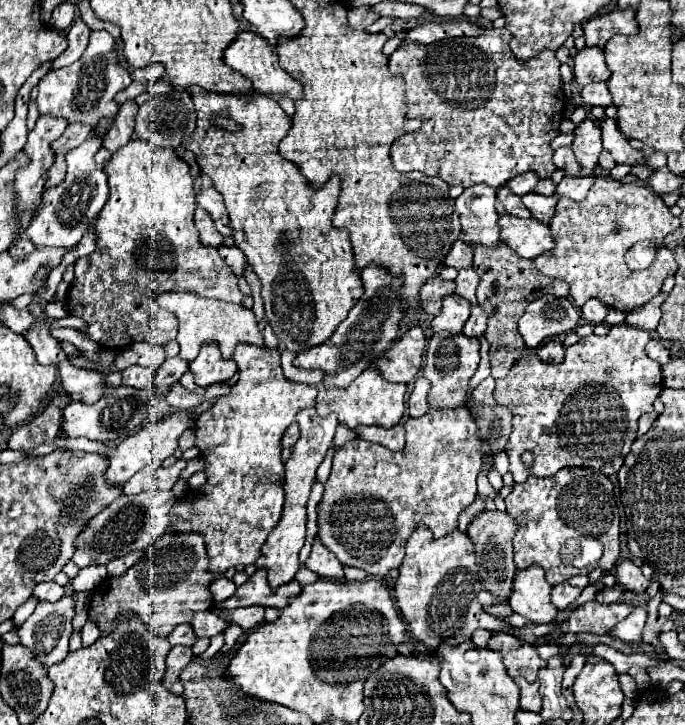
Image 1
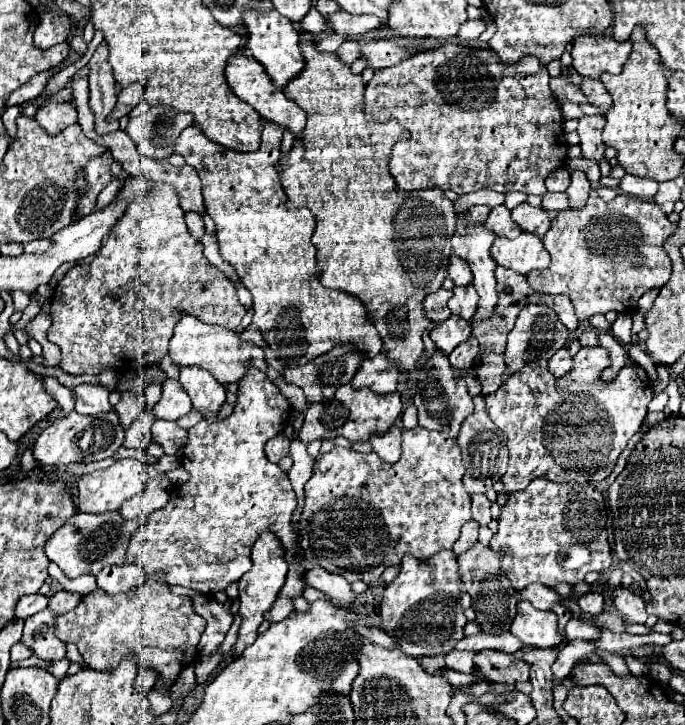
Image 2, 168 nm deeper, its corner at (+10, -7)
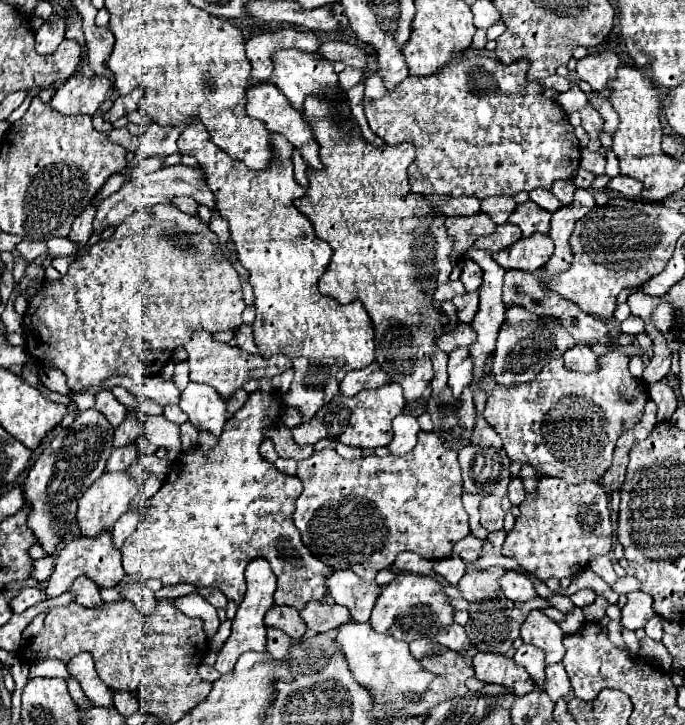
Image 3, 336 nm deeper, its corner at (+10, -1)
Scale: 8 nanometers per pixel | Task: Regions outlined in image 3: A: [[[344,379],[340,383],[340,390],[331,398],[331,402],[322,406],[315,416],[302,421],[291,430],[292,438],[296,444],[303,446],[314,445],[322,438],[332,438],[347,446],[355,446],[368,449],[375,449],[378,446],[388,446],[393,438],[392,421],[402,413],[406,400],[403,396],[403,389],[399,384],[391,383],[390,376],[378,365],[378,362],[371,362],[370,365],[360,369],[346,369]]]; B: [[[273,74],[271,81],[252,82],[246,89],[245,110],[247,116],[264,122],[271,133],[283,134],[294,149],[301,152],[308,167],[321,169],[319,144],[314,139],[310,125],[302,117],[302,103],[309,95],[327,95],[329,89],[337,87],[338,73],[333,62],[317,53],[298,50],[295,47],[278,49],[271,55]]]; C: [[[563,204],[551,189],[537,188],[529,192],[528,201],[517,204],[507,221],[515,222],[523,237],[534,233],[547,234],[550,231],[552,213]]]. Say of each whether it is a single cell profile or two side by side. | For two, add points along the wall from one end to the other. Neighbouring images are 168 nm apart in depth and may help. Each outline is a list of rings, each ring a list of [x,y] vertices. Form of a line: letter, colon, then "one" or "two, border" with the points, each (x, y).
A: two, border (391, 383), (386, 383), (379, 387), (360, 389), (353, 395), (339, 392)
B: two, border (271, 80), (286, 99), (300, 111)
C: two, border (528, 199), (540, 205), (551, 213)

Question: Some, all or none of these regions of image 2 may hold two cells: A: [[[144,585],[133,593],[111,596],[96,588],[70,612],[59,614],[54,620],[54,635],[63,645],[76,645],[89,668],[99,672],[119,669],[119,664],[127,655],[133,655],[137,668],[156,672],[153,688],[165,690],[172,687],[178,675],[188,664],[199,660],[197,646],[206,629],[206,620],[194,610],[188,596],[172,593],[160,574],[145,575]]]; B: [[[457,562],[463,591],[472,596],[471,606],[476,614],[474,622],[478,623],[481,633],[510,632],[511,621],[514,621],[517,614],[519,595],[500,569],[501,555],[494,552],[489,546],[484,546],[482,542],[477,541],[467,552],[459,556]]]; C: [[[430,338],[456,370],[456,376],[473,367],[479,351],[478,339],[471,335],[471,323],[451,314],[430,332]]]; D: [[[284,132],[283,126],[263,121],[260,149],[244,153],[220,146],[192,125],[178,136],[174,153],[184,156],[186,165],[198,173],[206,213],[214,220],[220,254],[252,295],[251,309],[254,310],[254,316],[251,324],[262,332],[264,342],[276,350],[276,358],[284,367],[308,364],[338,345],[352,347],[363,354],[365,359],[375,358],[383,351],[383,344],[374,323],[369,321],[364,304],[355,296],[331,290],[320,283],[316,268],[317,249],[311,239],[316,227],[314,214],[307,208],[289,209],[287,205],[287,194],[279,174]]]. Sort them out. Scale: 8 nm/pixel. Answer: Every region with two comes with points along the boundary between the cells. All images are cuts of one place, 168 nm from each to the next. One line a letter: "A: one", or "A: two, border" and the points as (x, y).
A: one
B: one
C: two, border (471, 336), (462, 341), (448, 356)
D: one

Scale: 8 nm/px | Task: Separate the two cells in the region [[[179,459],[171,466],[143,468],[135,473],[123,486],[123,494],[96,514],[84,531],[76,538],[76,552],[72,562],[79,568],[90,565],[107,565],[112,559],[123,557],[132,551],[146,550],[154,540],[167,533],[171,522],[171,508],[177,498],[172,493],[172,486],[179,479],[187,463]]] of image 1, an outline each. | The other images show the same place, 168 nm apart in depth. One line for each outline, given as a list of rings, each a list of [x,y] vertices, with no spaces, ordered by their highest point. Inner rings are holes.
[[[179,459],[171,466],[163,465],[159,468],[143,468],[135,473],[123,486],[123,494],[132,496],[142,492],[156,492],[159,490],[172,490],[172,486],[179,479],[180,473],[187,463]]]
[[[172,490],[142,492],[132,496],[120,495],[101,513],[96,514],[78,535],[76,552],[71,561],[79,568],[107,565],[112,559],[123,557],[132,551],[146,550],[154,540],[167,533],[171,522],[171,508],[176,500]]]

